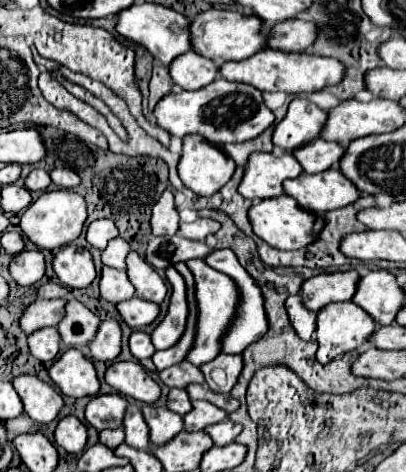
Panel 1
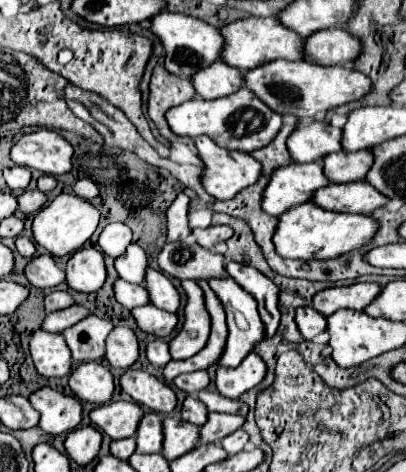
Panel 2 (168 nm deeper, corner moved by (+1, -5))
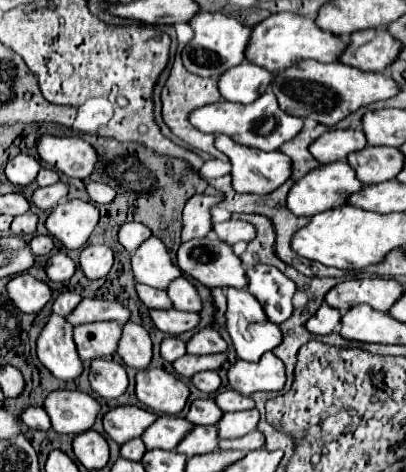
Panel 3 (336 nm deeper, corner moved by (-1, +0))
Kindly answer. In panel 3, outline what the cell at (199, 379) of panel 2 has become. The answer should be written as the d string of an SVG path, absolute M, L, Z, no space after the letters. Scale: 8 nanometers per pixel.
M201 371L191 381L203 393L215 393L221 385L221 377L217 375L217 371Z

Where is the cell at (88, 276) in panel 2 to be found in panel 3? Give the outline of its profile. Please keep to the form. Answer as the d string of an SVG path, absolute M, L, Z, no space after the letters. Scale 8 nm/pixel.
M91 243L79 255L79 267L87 279L99 279L109 273L113 265L113 251L105 243Z

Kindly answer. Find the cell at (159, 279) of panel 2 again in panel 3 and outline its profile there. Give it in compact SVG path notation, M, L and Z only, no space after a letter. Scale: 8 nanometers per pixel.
M185 277L175 279L169 285L167 295L171 297L173 307L179 309L179 311L195 311L195 313L199 313L203 309L203 303L201 303L201 297L199 297L195 285Z

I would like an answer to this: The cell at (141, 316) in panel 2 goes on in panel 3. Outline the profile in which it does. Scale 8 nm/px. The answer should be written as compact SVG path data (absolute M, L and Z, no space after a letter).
M167 309L167 311L151 311L153 323L169 333L169 335L181 335L185 331L191 331L199 325L199 313L187 313L187 311L177 311L177 309Z

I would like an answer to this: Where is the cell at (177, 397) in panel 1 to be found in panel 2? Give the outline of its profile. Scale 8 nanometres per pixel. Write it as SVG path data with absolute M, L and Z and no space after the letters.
M187 396L183 406L181 406L181 418L185 422L201 426L207 420L207 408L205 408L205 404L201 404L201 400Z

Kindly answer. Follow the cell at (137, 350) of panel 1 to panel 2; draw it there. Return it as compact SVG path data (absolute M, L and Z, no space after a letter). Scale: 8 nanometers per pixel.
M159 338L153 340L153 342L147 342L147 346L145 346L145 356L147 356L147 360L149 360L153 366L161 366L161 368L171 360L167 342L165 342L165 340L159 340Z

